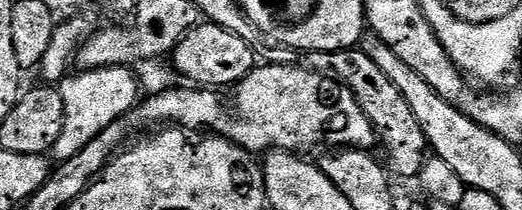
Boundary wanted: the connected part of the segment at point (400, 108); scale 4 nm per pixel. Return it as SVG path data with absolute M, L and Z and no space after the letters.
M359 48L309 52L304 58L303 65L306 70L332 75L337 81L344 82L347 89L353 93L367 120L371 120L374 130L377 131L380 145L385 145L385 154L389 157L388 169L401 178L416 179L427 159L427 143L419 120L415 118L411 105L407 104L399 88L395 88L395 84L391 84L391 80L387 80L387 76L383 76L383 72L379 72L377 65L371 64L369 57Z

